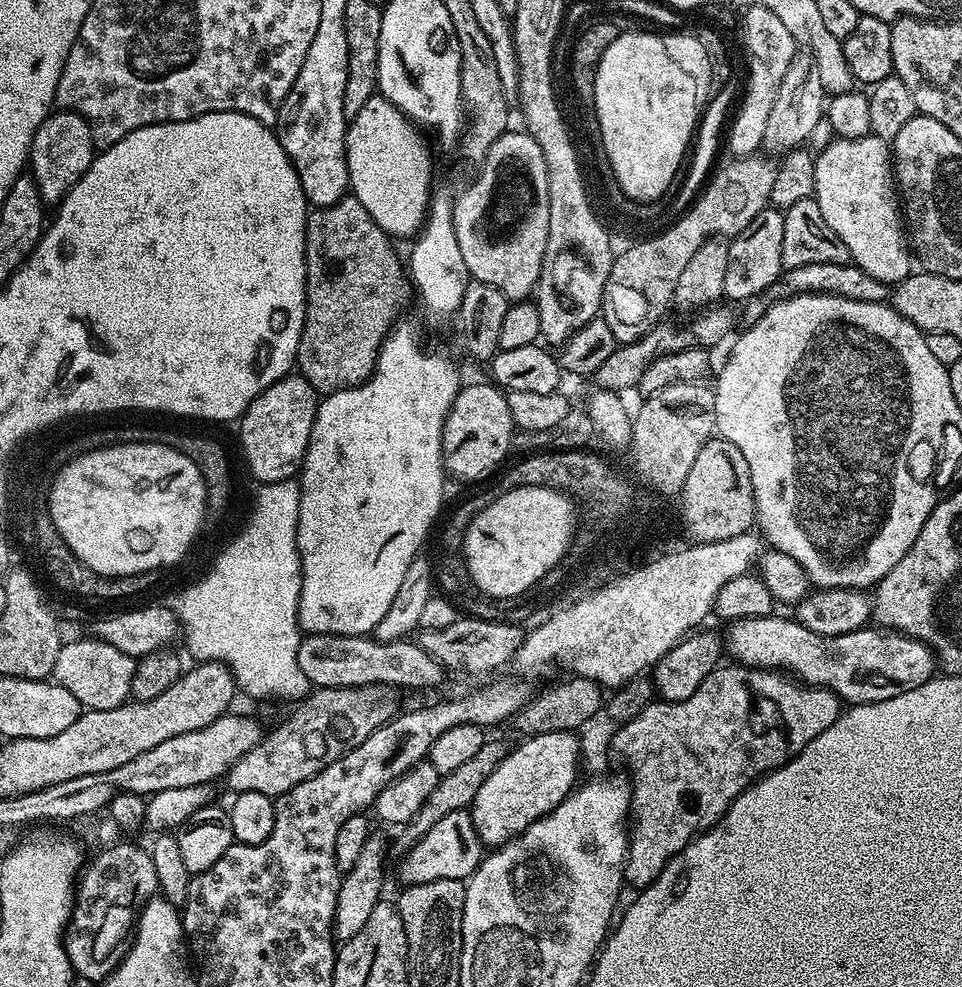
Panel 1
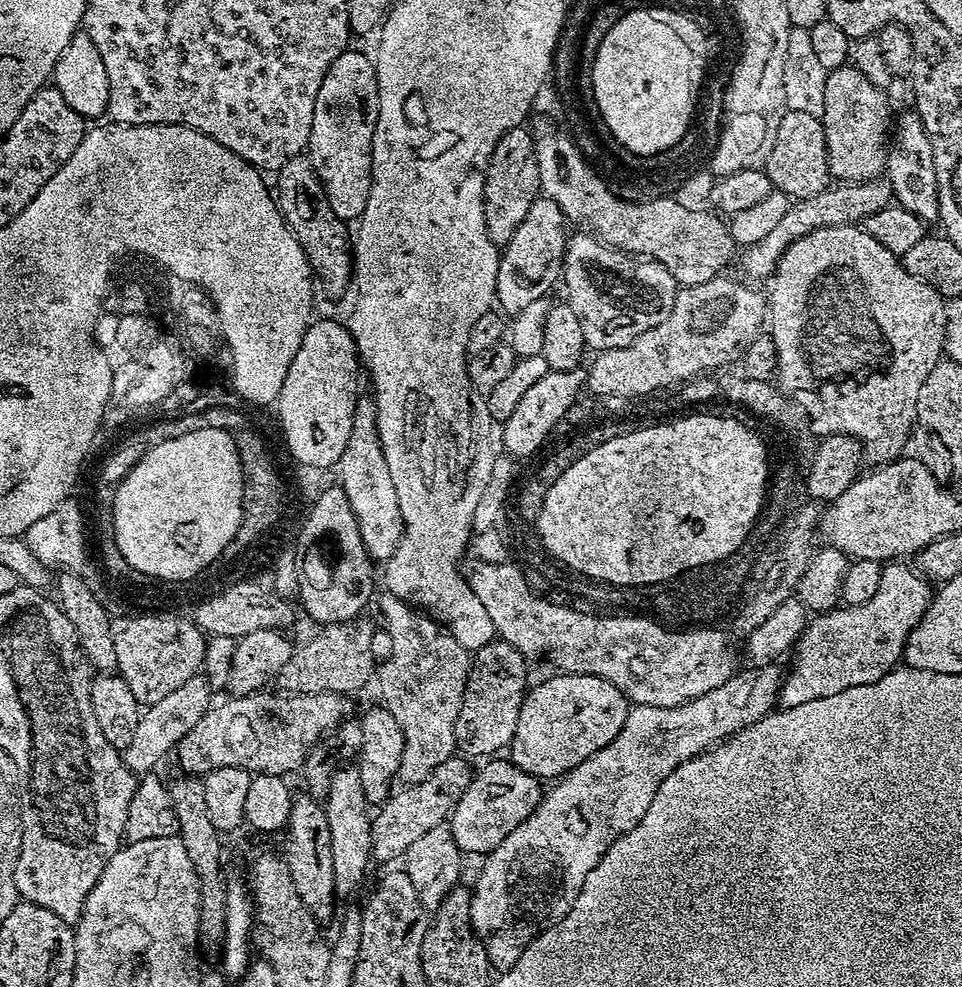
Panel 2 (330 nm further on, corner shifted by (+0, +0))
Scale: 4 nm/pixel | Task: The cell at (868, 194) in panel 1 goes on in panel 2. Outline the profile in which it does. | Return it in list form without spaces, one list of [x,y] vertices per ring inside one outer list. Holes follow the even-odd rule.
[[[854,66],[835,68],[828,73],[822,119],[828,146],[829,173],[835,179],[838,177],[842,182],[864,183],[877,179],[887,169],[890,121],[893,116],[884,96],[887,96],[885,89],[874,86],[874,82],[870,82],[870,78],[866,78],[866,74]]]

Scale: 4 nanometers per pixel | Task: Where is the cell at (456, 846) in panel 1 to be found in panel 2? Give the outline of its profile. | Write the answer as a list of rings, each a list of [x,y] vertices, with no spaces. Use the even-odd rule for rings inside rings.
[[[492,758],[484,769],[472,777],[462,802],[452,812],[450,827],[454,842],[461,853],[493,852],[507,836],[534,814],[542,799],[542,784],[537,777],[526,774],[518,765],[508,758]],[[504,759],[504,760],[500,760]],[[541,787],[541,788],[540,788]]]

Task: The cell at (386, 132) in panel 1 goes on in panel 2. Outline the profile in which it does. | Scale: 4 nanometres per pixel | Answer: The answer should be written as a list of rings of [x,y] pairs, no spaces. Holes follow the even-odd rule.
[[[345,50],[326,70],[322,87],[314,101],[314,123],[310,126],[310,138],[306,155],[312,161],[312,169],[326,190],[330,210],[345,222],[359,221],[366,210],[366,198],[370,198],[372,185],[372,147],[374,130],[378,126],[378,78],[373,57],[364,52]]]

